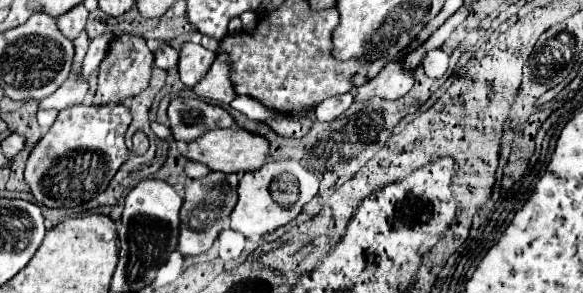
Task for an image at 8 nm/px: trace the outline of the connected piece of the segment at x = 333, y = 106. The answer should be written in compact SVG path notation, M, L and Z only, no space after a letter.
M343 93L343 95L335 95L329 97L327 101L321 101L315 109L315 117L319 121L333 121L339 115L343 115L353 103L353 93Z

